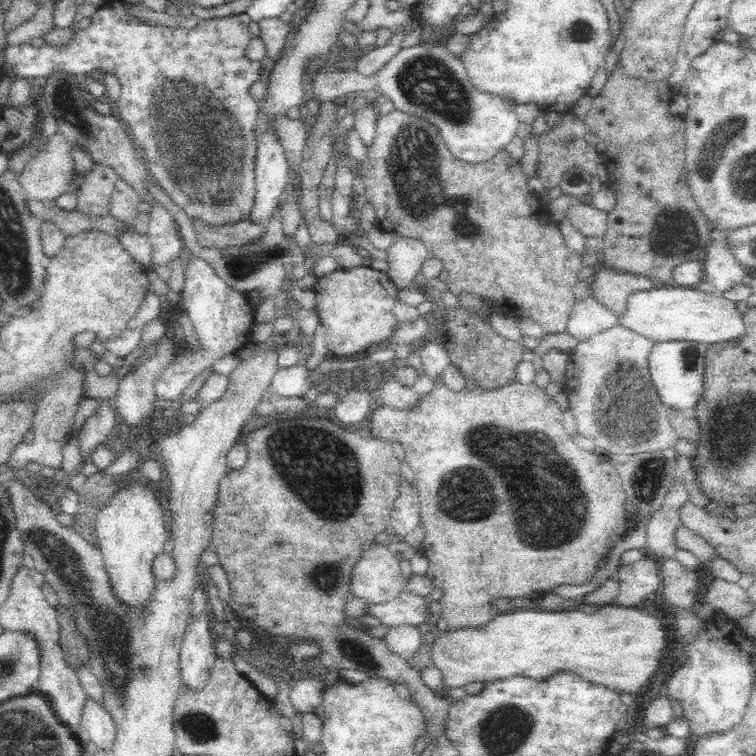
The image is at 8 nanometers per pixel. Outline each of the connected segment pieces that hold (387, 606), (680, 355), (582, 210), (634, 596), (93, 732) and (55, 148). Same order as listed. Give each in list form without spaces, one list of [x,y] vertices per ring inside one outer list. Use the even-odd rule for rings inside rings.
[[[406,590],[390,602],[370,606],[367,613],[380,619],[386,628],[404,624],[417,628],[420,624],[432,623],[424,597],[410,594]]]
[[[692,341],[655,342],[647,356],[647,369],[650,380],[657,390],[659,400],[668,410],[675,410],[689,416],[703,393],[706,354],[709,345]]]
[[[584,203],[568,204],[564,210],[563,218],[570,223],[578,232],[586,235],[598,235],[604,232],[607,213],[594,207],[593,204]]]
[[[648,556],[624,561],[613,580],[617,591],[612,602],[628,607],[641,605],[644,598],[660,590],[659,562]]]
[[[88,695],[84,697],[80,728],[86,732],[85,740],[92,742],[95,749],[110,750],[115,737],[115,724],[100,700]]]
[[[58,129],[51,136],[48,154],[42,158],[32,158],[25,164],[22,173],[16,176],[15,181],[26,198],[46,203],[65,193],[65,184],[75,172],[69,152],[68,139]]]

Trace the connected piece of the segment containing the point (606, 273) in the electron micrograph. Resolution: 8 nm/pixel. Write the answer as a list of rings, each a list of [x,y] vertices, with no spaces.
[[[600,267],[593,276],[593,295],[618,318],[628,310],[630,296],[636,292],[657,289],[660,285],[650,278]]]

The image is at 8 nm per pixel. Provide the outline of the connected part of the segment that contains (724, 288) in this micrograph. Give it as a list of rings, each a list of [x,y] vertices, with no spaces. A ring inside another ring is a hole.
[[[727,232],[714,233],[714,244],[710,244],[704,258],[705,281],[712,284],[718,294],[723,294],[742,284],[746,272],[739,262],[735,262],[731,254],[722,249],[721,240]]]

